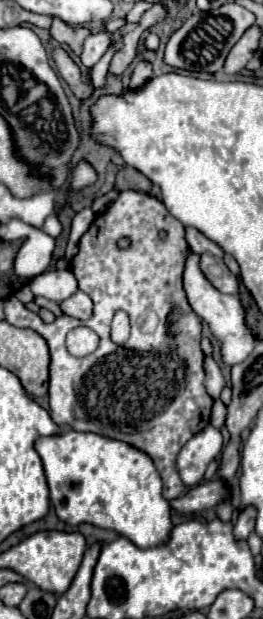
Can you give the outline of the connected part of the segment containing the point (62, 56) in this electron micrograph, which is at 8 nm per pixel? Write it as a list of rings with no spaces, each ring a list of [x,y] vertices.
[[[56,46],[52,56],[54,56],[54,62],[56,62],[58,74],[66,80],[66,84],[70,86],[70,90],[74,92],[74,96],[80,98],[80,100],[88,98],[90,92],[92,92],[92,86],[82,84],[82,80],[80,80],[80,66],[68,56],[68,52],[62,46]]]

